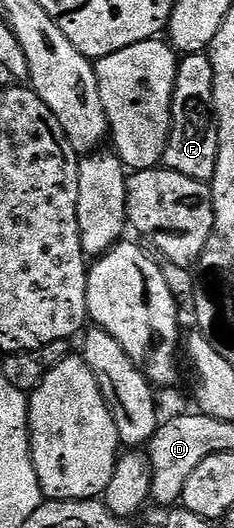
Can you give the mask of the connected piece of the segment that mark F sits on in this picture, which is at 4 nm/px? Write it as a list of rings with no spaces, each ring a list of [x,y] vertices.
[[[209,53],[187,54],[179,61],[176,84],[170,101],[170,135],[161,165],[197,182],[210,183],[218,159],[218,128],[212,117],[214,73]]]

